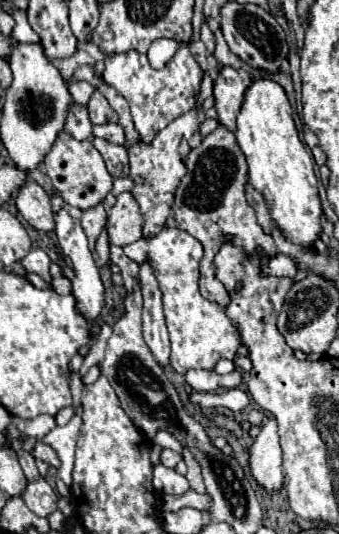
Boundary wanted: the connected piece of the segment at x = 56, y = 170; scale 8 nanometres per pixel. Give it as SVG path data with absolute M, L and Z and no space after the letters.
M61 131L53 149L45 157L45 171L53 183L53 187L59 191L65 203L79 207L79 209L91 209L103 203L105 195L113 189L113 177L109 175L105 161L101 159L101 153L93 147L91 139L77 141L67 131Z

